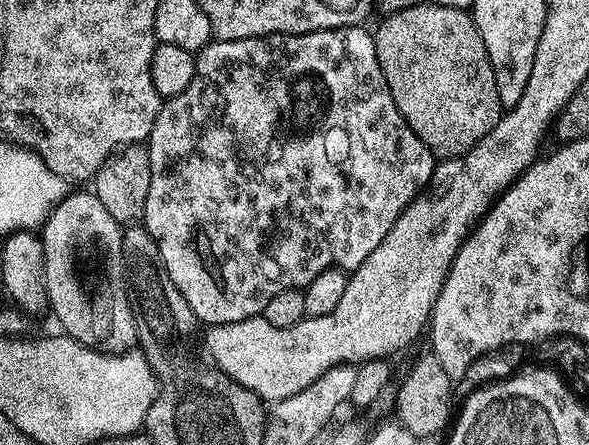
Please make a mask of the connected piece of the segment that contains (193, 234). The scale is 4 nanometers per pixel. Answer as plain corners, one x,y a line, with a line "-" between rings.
363,25
358,26
339,26
337,30
315,30
309,34
268,34
264,38
243,38
242,40
226,40
221,42
213,40
196,54
196,75
190,82
190,88
178,96
167,99
160,107
160,114
156,118
156,124
152,129
148,141
148,155
150,156
150,196
146,196
146,212
142,223
149,236
158,244
158,252
162,256
162,264
166,264
166,272
170,280
182,292
186,304
190,304
192,313
196,315
201,323
209,322
209,327
229,326
232,322
241,322
247,318
255,318
263,315
266,304
278,296
278,292
283,290
294,290
303,288
311,284
314,276
318,276
324,270
339,268
345,272
351,272
386,240
386,234
398,220
400,213
416,199
417,194
427,186
433,170
436,169
437,159
433,158
430,148
418,140
418,136
408,127
406,120
402,120
402,112
394,104
394,96
390,96
390,88
386,84
386,76
382,76
382,68
378,64
378,52
376,51
376,39
371,29
364,30

